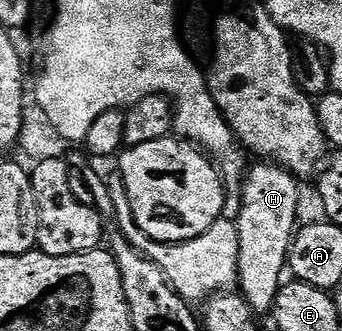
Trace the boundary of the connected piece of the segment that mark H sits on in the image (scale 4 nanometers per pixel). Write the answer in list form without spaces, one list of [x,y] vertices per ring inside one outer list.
[[[255,162],[246,169],[241,185],[239,197],[241,206],[238,216],[234,217],[235,229],[239,235],[239,253],[237,266],[239,267],[238,291],[249,302],[249,306],[257,314],[270,313],[279,289],[284,283],[285,273],[288,271],[288,252],[291,248],[293,235],[297,226],[297,202],[301,184],[296,177],[278,164],[270,162]]]

